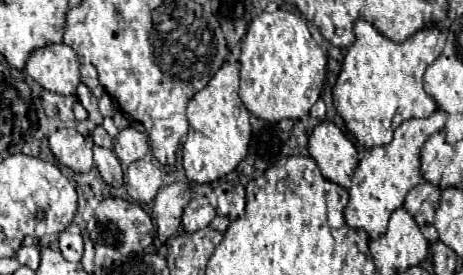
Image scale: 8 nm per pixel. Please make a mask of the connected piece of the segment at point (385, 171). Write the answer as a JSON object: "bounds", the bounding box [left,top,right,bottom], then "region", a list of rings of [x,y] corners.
{"bounds":[345,108,447,238],"region":[[[439,108],[429,118],[411,118],[395,128],[395,136],[385,146],[375,146],[363,150],[359,166],[353,174],[353,184],[349,188],[349,206],[345,210],[345,220],[353,228],[363,228],[369,238],[379,238],[387,230],[391,214],[403,206],[407,192],[417,186],[421,176],[421,148],[425,140],[445,126],[447,114]]]}

